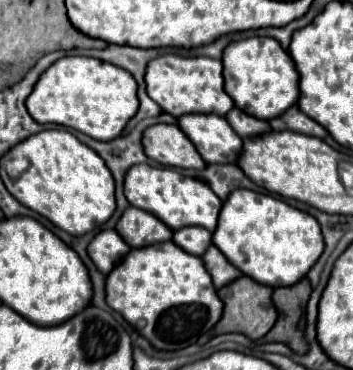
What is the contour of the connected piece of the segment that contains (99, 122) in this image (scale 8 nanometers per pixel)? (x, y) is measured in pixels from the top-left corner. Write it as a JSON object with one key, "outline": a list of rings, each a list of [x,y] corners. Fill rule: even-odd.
{"outline":[[[62,57],[40,75],[26,107],[38,123],[56,123],[92,139],[110,141],[122,133],[128,119],[138,111],[136,81],[124,69],[94,57]]]}

